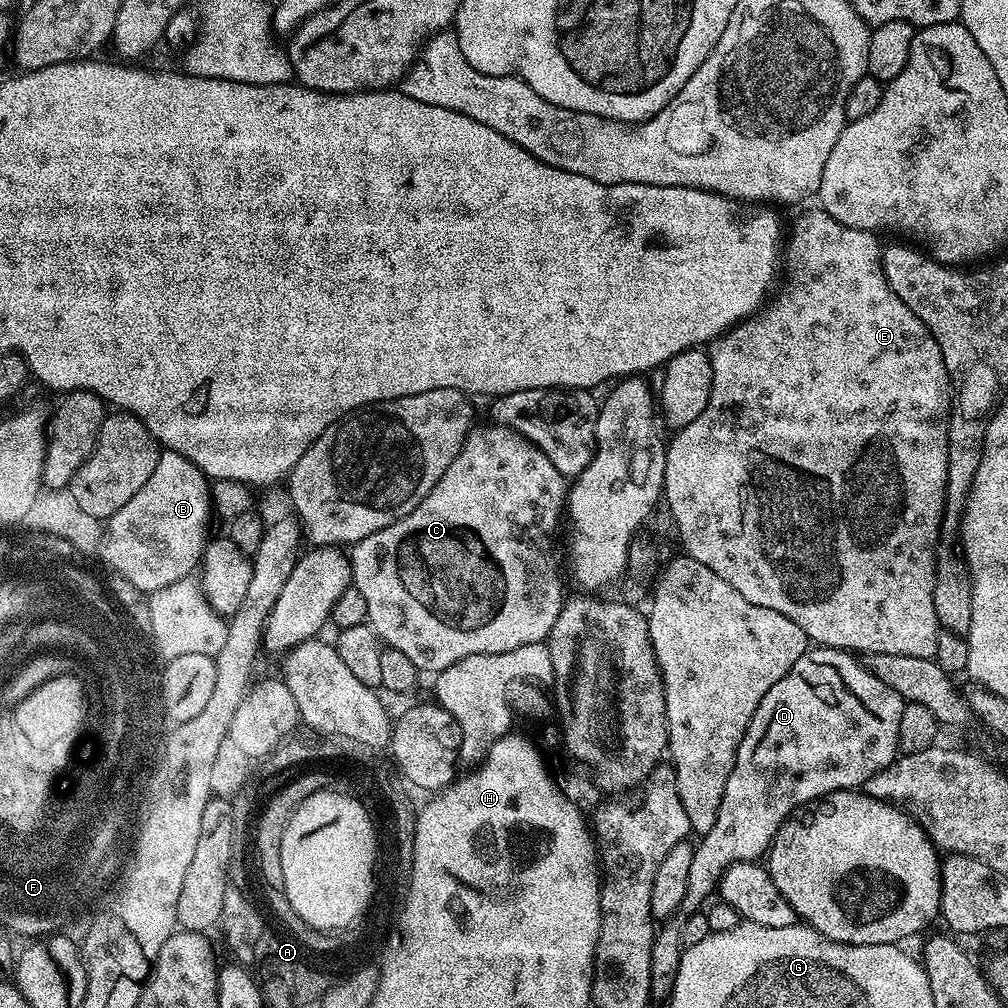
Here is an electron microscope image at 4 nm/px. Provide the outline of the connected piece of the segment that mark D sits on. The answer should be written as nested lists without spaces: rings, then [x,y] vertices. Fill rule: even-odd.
[[[809,647],[808,651],[802,654],[802,658],[798,658],[798,662],[794,662],[794,666],[790,666],[788,673],[778,682],[774,682],[774,686],[770,686],[766,698],[762,698],[758,710],[754,710],[754,718],[750,718],[750,726],[738,746],[738,754],[734,766],[730,770],[730,778],[726,778],[726,790],[722,794],[722,802],[718,806],[714,826],[710,826],[710,834],[699,837],[698,843],[695,845],[696,853],[694,854],[694,862],[690,865],[690,878],[686,878],[686,898],[682,898],[680,912],[684,914],[695,913],[699,909],[696,907],[711,892],[713,895],[717,891],[722,874],[730,866],[759,861],[767,853],[768,847],[772,845],[776,831],[781,828],[794,809],[809,804],[812,800],[819,800],[822,796],[829,796],[831,792],[859,789],[872,775],[877,774],[892,760],[895,760],[898,756],[899,726],[905,703],[903,698],[894,694],[894,690],[890,690],[890,686],[886,686],[884,682],[874,678],[874,674],[870,674],[870,670],[864,667],[863,663],[853,653],[845,652],[843,648]]]

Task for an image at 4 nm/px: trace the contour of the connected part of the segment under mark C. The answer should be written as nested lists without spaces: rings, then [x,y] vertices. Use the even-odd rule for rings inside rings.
[[[473,427],[465,438],[460,453],[454,458],[454,462],[450,462],[446,474],[438,478],[430,494],[422,498],[422,502],[410,515],[386,526],[386,530],[378,530],[362,538],[350,548],[352,583],[360,591],[362,598],[366,598],[367,623],[371,624],[387,647],[402,650],[402,654],[406,654],[406,658],[410,658],[410,662],[414,662],[414,666],[421,673],[441,672],[446,670],[446,666],[454,666],[454,662],[472,654],[502,654],[518,646],[547,641],[554,622],[558,622],[558,614],[566,603],[564,584],[560,581],[560,564],[556,561],[555,550],[552,549],[552,539],[555,538],[556,527],[559,526],[560,520],[562,524],[562,517],[566,512],[569,481],[554,466],[554,462],[550,462],[550,458],[546,458],[546,454],[542,454],[522,434],[512,428],[491,427]]]

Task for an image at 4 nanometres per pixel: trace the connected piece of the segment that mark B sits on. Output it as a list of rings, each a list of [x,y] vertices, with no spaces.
[[[165,451],[146,485],[122,506],[122,510],[109,517],[106,524],[108,540],[102,548],[102,556],[111,571],[128,580],[141,593],[151,594],[189,579],[199,569],[210,543],[208,523],[211,520],[214,520],[214,509],[209,477],[176,452]]]

